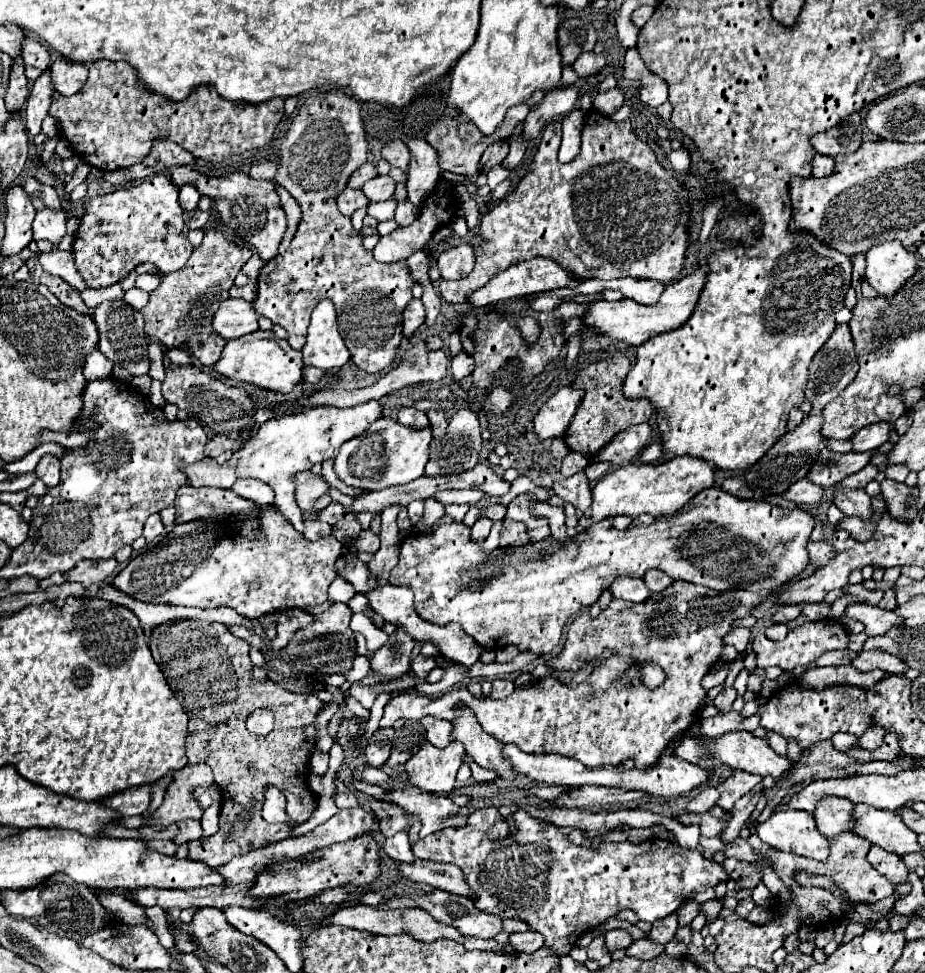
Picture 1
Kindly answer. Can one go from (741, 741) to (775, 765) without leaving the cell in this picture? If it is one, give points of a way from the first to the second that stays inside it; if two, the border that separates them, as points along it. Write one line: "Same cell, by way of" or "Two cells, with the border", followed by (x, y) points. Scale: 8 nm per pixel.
Same cell, by way of (758, 758)

